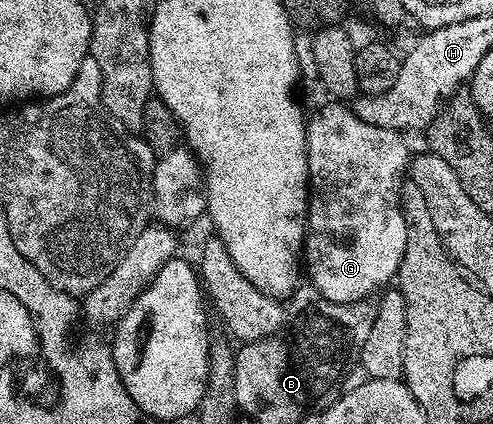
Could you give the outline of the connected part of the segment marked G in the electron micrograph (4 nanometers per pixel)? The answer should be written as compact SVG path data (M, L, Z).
M331 101L328 107L323 107L315 116L306 120L307 124L307 182L309 184L309 198L307 200L307 237L303 240L302 258L305 260L305 275L311 278L311 283L328 299L332 305L341 303L358 303L371 297L375 290L386 288L387 283L399 274L399 266L407 248L405 237L405 217L401 202L401 184L405 179L405 172L409 167L409 154L407 143L398 131L381 129L377 125L369 125L369 121L361 121L350 106L339 101Z

